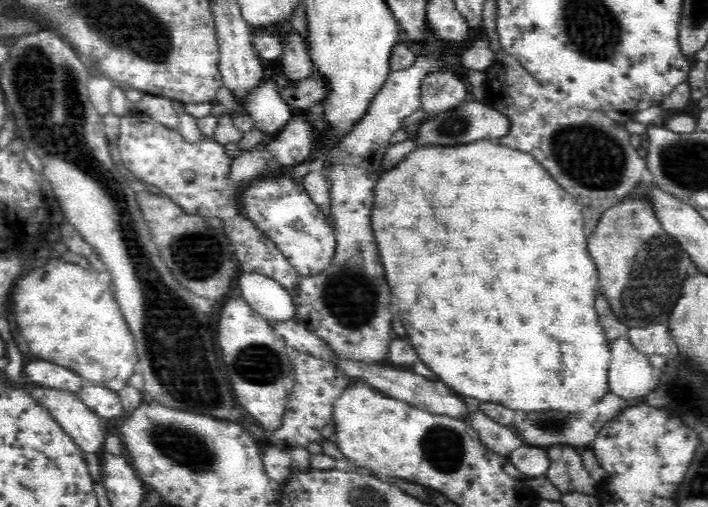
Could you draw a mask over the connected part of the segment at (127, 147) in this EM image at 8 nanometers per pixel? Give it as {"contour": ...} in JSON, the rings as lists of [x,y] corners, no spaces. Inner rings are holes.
{"contour":[[[137,112],[119,117],[115,144],[121,153],[124,167],[140,181],[154,184],[162,190],[163,194],[168,195],[190,214],[202,216],[205,219],[217,216],[223,221],[222,228],[227,233],[228,240],[237,248],[235,259],[242,266],[242,273],[264,274],[277,280],[284,288],[295,291],[301,276],[290,266],[288,259],[282,254],[276,243],[245,214],[242,199],[246,186],[241,183],[244,180],[235,180],[231,176],[233,160],[225,153],[223,145],[212,139],[198,144],[187,143],[179,132],[172,131],[152,119],[146,119]]]}

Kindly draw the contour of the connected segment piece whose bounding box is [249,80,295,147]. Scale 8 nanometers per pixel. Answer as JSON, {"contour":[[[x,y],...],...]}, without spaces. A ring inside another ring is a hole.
{"contour":[[[264,80],[259,89],[249,98],[249,110],[256,130],[264,132],[264,147],[269,145],[266,142],[274,142],[279,139],[283,130],[288,126],[290,118],[295,116],[290,107],[284,104],[284,101],[276,95],[276,85],[272,80]]]}

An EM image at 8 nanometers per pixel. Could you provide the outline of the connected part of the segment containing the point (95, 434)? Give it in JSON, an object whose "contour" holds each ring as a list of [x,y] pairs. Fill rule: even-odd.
{"contour":[[[34,388],[32,394],[38,402],[50,408],[54,418],[84,452],[90,454],[102,448],[106,438],[105,425],[79,394],[56,388]]]}

